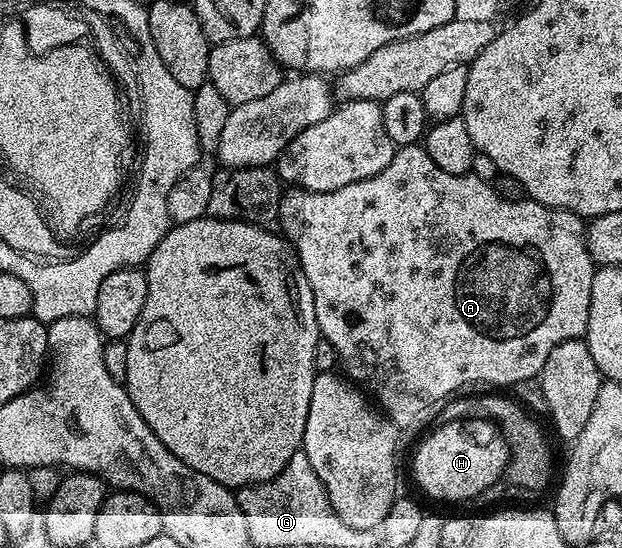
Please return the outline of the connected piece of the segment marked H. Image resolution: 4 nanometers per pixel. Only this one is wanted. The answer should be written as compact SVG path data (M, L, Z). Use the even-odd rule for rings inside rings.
M463 420L437 424L434 432L422 442L413 456L413 476L417 484L433 500L473 500L480 492L488 493L506 475L509 447L504 436L491 420Z

